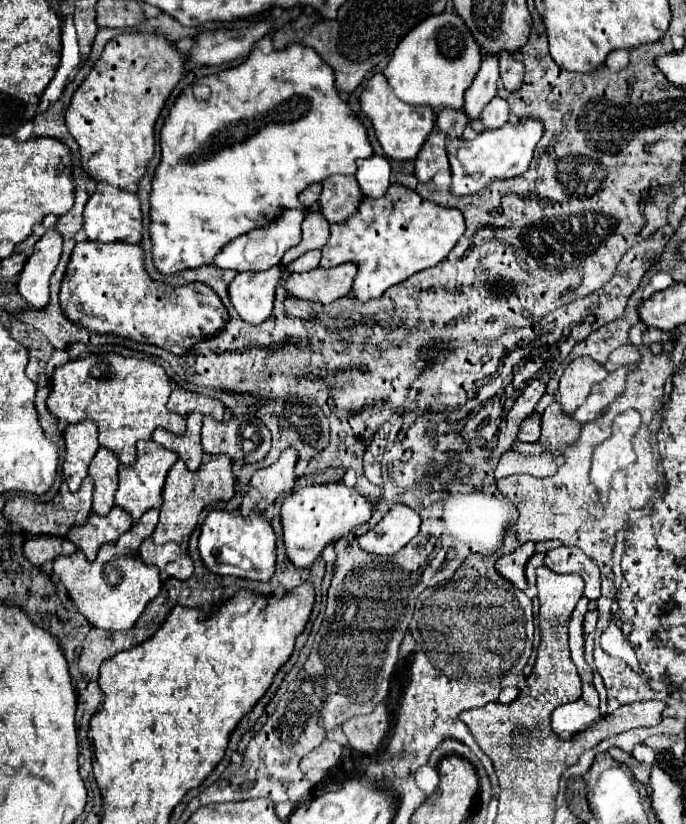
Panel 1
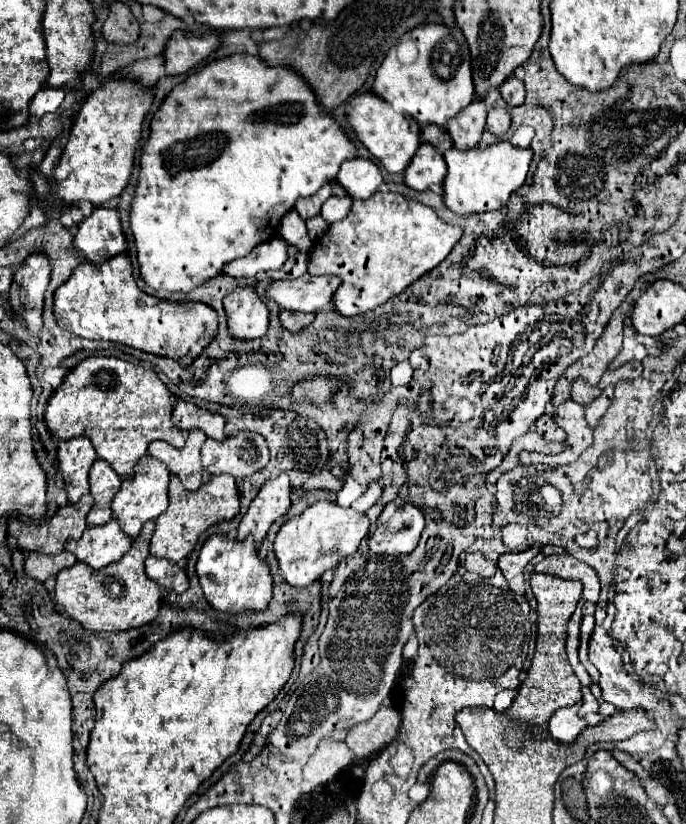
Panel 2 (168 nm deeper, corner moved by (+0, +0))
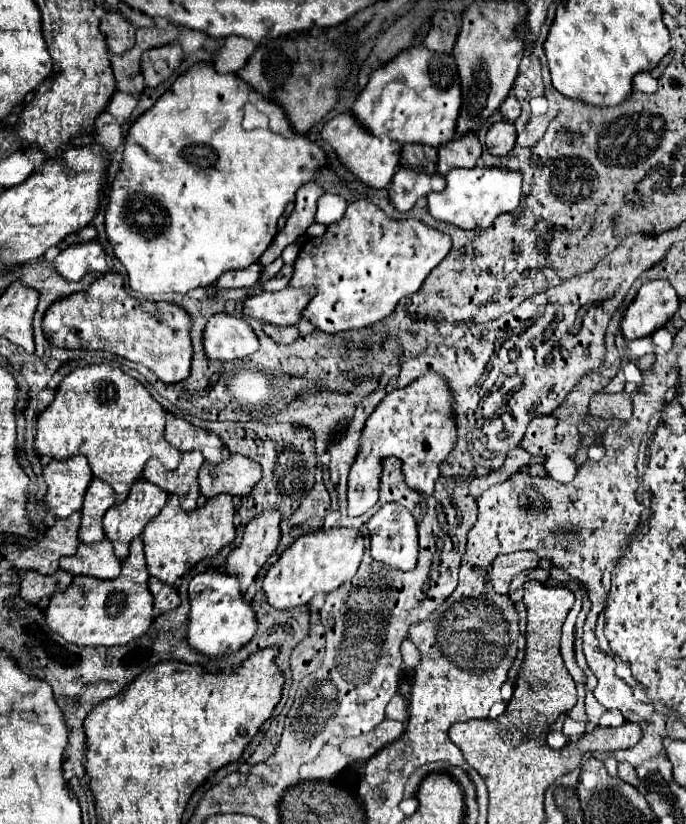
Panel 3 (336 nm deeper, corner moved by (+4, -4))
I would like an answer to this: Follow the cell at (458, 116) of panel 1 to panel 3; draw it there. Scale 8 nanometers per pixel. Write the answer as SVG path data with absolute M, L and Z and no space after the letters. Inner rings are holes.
M421 144L403 146L401 164L429 170L429 174L437 172L437 148L433 148L433 146L421 146Z

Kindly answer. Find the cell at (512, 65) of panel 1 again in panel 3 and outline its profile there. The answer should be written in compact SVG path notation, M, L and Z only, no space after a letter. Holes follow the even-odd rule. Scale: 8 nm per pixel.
M509 94L509 96L505 98L505 102L499 106L499 110L501 110L501 114L503 114L509 122L513 122L513 120L521 114L521 106L519 106L515 94Z

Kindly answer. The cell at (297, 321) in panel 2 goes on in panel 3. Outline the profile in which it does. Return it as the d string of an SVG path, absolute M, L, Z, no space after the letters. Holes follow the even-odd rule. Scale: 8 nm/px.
M265 324L263 330L265 330L265 334L267 334L269 338L273 338L277 344L291 344L291 342L295 342L295 340L299 338L297 326L285 326L285 328L283 328L283 326Z

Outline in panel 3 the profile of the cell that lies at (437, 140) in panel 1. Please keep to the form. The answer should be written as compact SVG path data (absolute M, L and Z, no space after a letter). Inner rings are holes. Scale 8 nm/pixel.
M401 166L389 186L389 198L399 212L407 212L415 206L419 196L445 190L445 186L447 186L445 176L437 172L429 174L425 170L413 170L409 166Z

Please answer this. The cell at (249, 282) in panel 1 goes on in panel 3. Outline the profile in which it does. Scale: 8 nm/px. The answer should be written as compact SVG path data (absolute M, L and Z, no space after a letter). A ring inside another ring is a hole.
M219 312L213 314L205 328L205 354L211 360L233 360L253 354L259 340L245 318Z

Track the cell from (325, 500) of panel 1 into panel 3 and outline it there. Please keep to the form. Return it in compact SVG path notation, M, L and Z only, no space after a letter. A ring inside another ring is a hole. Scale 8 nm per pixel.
M315 528L299 536L289 548L285 548L275 564L269 566L263 578L263 590L273 608L287 610L309 604L315 592L333 592L341 582L349 580L361 562L365 536L359 528Z

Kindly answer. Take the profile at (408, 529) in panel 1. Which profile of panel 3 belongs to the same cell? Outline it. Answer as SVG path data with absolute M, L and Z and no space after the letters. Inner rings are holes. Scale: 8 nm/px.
M385 504L379 508L369 520L369 536L371 536L371 556L387 566L395 566L399 570L413 570L417 564L417 522L407 508L401 504Z

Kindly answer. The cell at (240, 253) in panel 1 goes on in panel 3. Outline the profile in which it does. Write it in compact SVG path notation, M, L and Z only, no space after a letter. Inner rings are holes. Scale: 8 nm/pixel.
M253 262L245 270L229 270L229 274L223 274L217 282L217 286L223 288L251 288L263 272L263 266L259 262Z

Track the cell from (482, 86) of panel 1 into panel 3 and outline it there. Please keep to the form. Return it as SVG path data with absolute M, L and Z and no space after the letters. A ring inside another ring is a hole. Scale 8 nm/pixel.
M475 132L461 134L459 138L453 138L439 148L437 172L447 174L451 168L459 168L459 166L473 168L479 156L481 156L481 144L477 134Z

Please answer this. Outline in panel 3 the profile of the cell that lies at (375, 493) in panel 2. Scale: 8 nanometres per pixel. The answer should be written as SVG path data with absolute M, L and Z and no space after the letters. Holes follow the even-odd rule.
M427 374L415 380L413 384L389 392L375 412L365 422L363 442L359 454L355 458L353 470L349 472L349 492L347 492L347 514L359 516L367 512L377 502L377 486L381 478L381 460L389 454L405 454L407 458L407 476L413 482L421 482L421 486L413 486L415 490L423 490L425 494L433 492L433 484L439 478L439 462L443 462L453 448L455 440L455 422L451 418L451 394L445 386L445 380L437 374ZM407 408L415 408L407 412Z

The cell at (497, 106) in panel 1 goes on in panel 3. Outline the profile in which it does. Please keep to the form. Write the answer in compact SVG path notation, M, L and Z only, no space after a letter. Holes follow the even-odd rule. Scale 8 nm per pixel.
M505 120L489 124L485 144L487 144L489 152L495 156L509 154L509 150L515 144L515 126L511 122L505 122Z

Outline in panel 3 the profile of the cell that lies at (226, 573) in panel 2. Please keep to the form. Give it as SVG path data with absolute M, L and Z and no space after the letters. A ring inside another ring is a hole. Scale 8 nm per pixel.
M207 568L203 574L197 574L189 582L189 646L207 654L221 656L239 650L247 644L257 630L257 616L253 604L245 600L241 592L239 578L227 572L219 572L217 568Z

